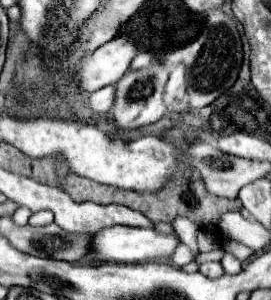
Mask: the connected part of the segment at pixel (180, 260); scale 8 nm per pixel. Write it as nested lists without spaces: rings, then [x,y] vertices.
[[[180,243],[172,256],[173,265],[182,268],[186,264],[192,262],[194,260],[194,256],[185,244]]]

